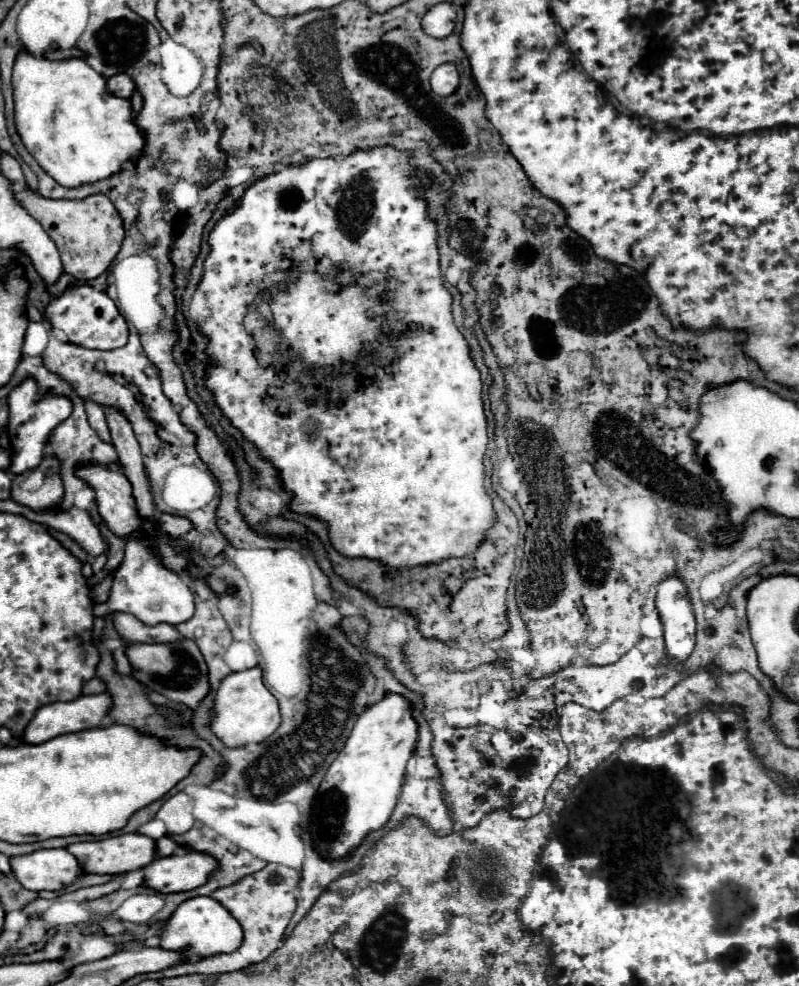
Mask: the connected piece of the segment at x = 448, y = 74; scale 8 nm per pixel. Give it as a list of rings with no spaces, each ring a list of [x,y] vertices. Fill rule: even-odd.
[[[443,64],[431,74],[431,90],[437,96],[449,96],[457,90],[460,83],[460,75],[453,64]]]

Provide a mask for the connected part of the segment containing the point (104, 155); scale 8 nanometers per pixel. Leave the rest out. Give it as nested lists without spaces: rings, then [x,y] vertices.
[[[21,52],[13,66],[15,124],[29,154],[61,186],[75,188],[93,184],[119,174],[127,162],[137,162],[145,150],[145,132],[137,126],[131,100],[119,98],[107,90],[107,80],[95,72],[83,58],[51,62]]]

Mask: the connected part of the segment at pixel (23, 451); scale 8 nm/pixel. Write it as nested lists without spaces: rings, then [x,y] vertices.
[[[33,376],[23,378],[19,386],[15,386],[7,398],[9,402],[9,424],[7,434],[11,440],[11,450],[15,452],[15,464],[11,464],[11,472],[19,474],[31,468],[37,468],[43,460],[43,450],[49,442],[51,432],[69,418],[73,404],[67,396],[61,394],[43,394],[43,388],[37,384]]]

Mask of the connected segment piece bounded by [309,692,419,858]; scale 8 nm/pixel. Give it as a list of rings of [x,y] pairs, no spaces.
[[[387,692],[379,702],[365,708],[345,748],[329,766],[313,802],[309,832],[321,856],[345,858],[363,842],[367,832],[385,826],[397,804],[405,766],[417,744],[417,732],[411,702],[403,694]]]

